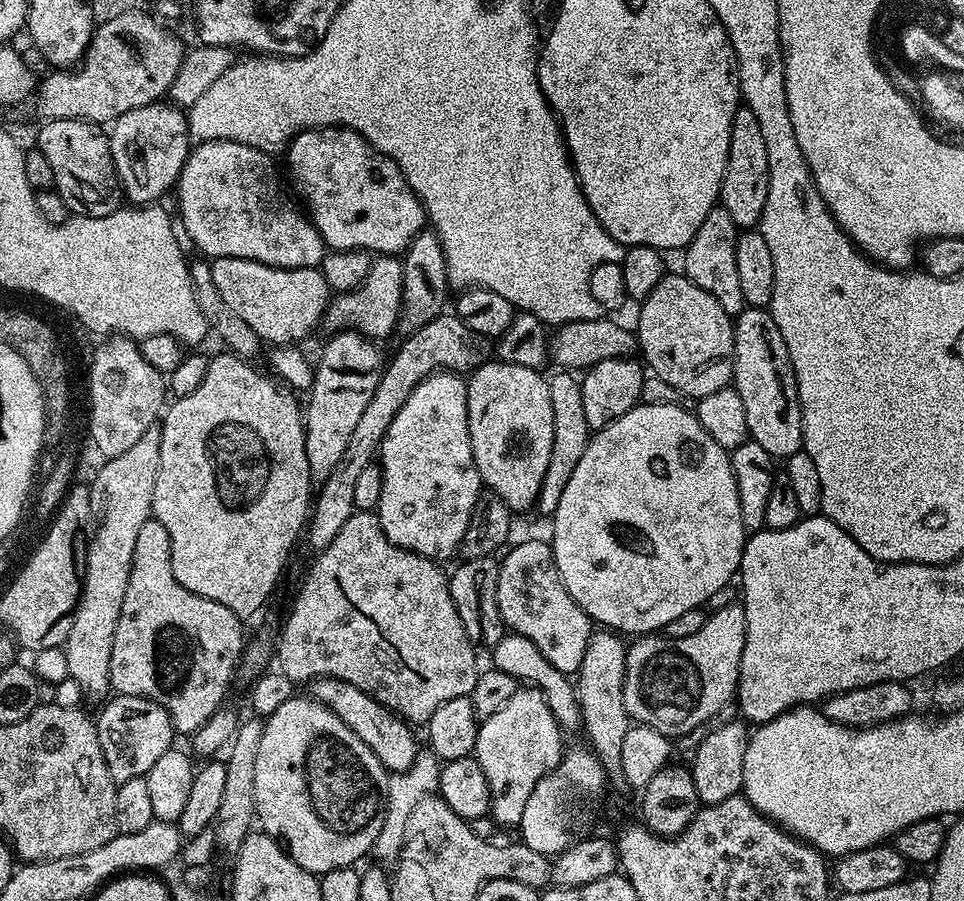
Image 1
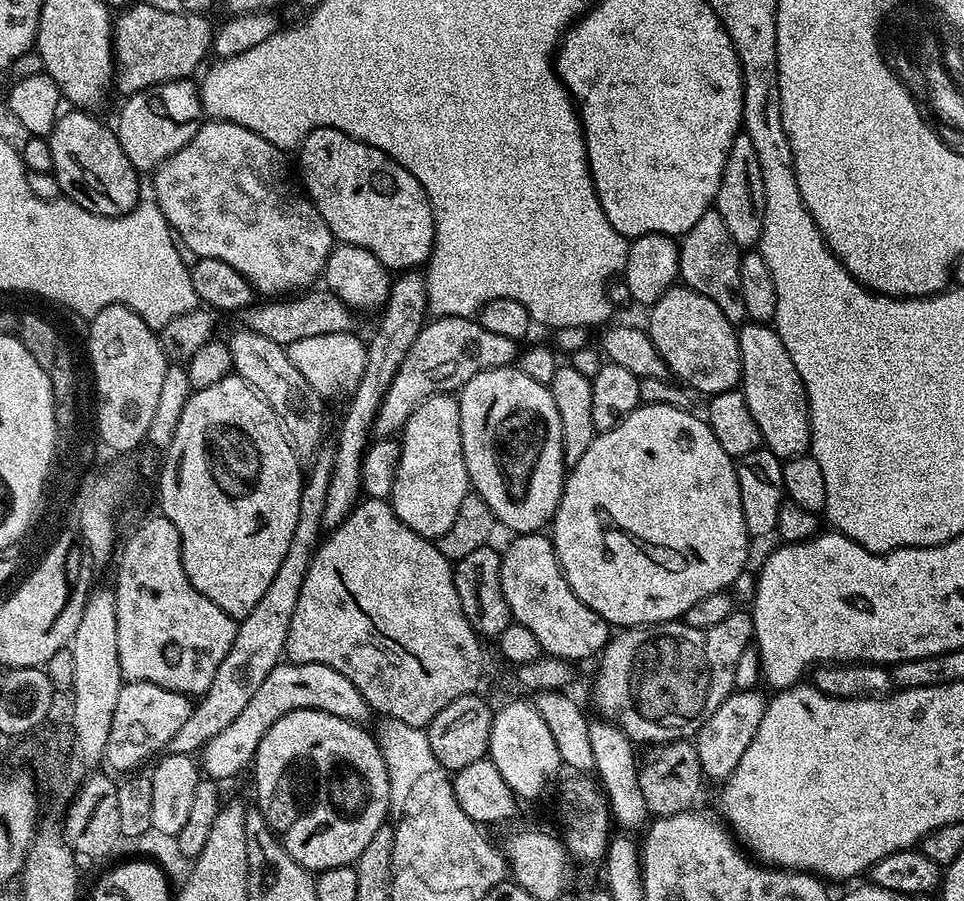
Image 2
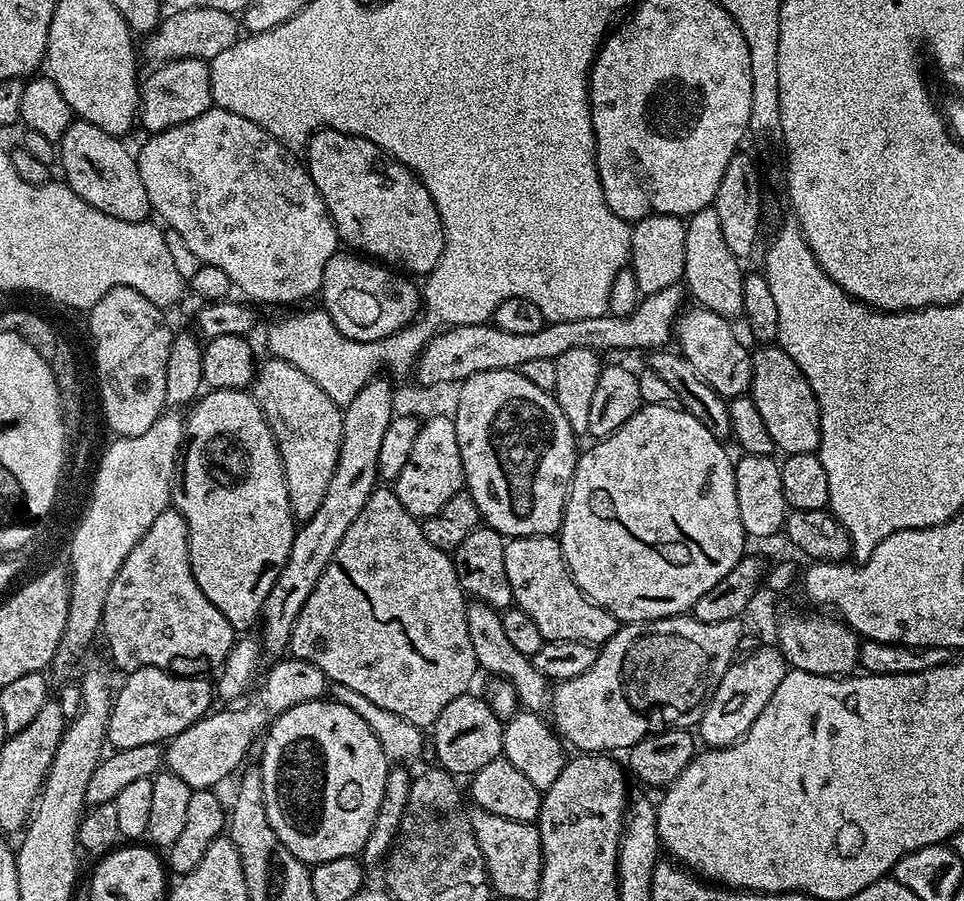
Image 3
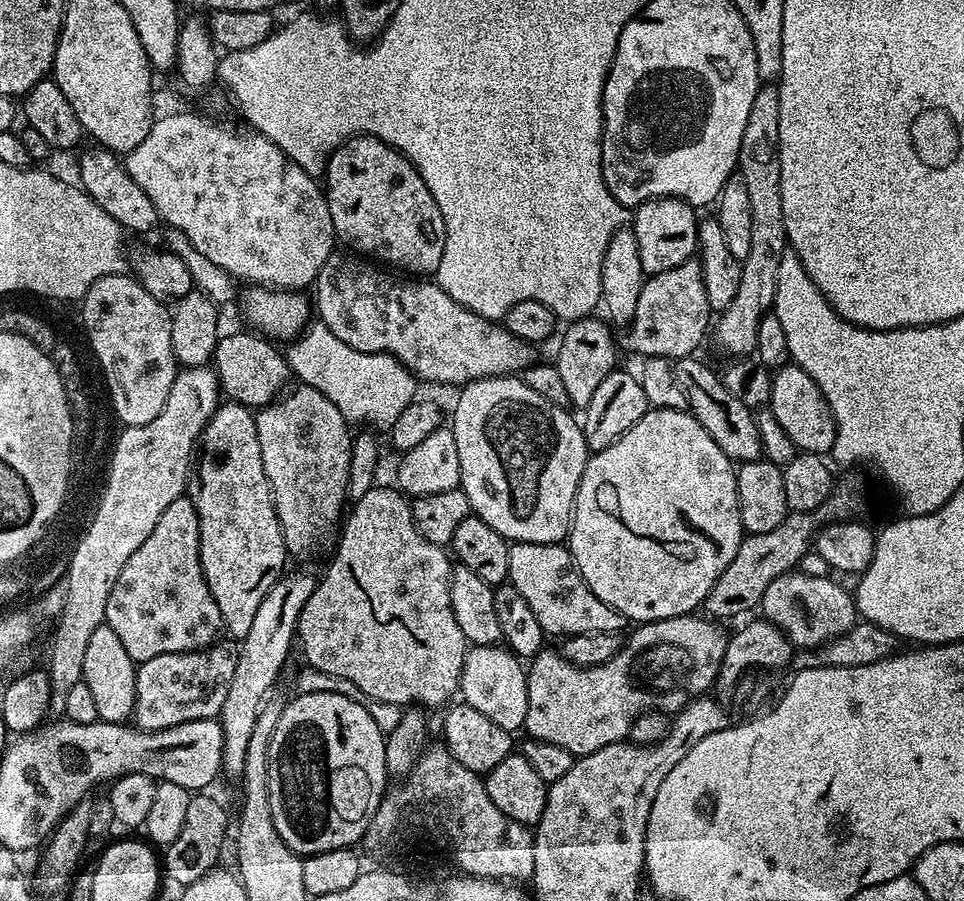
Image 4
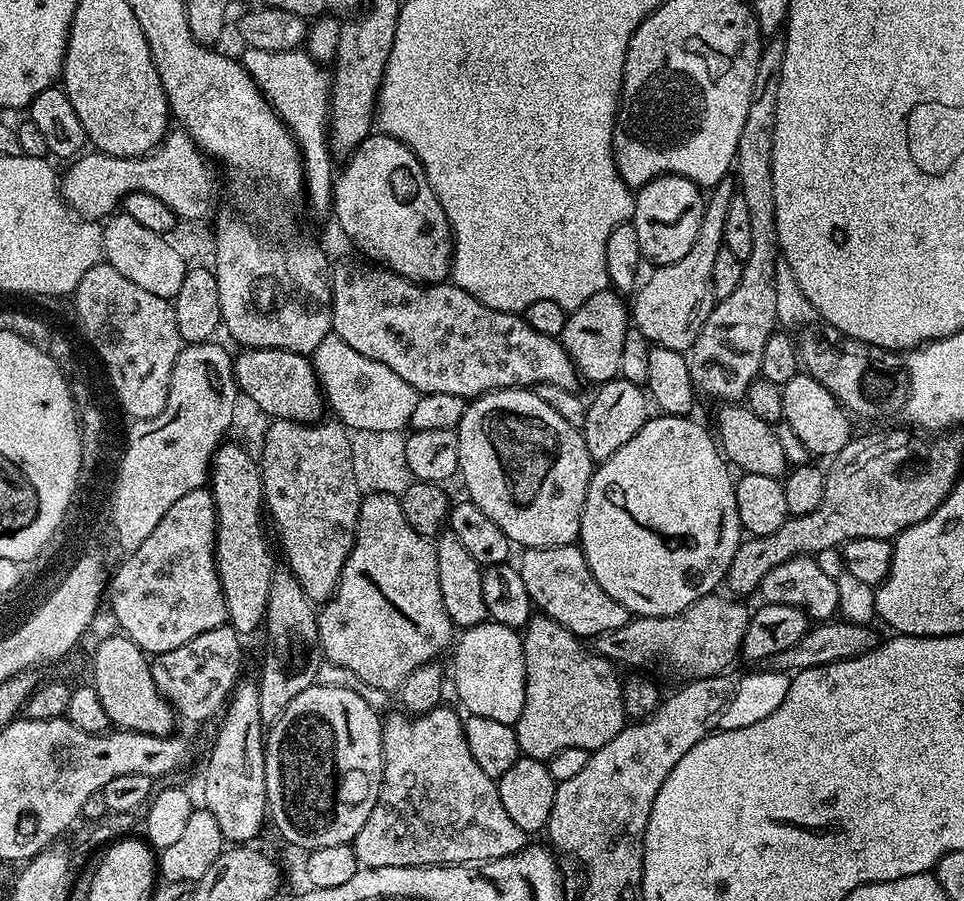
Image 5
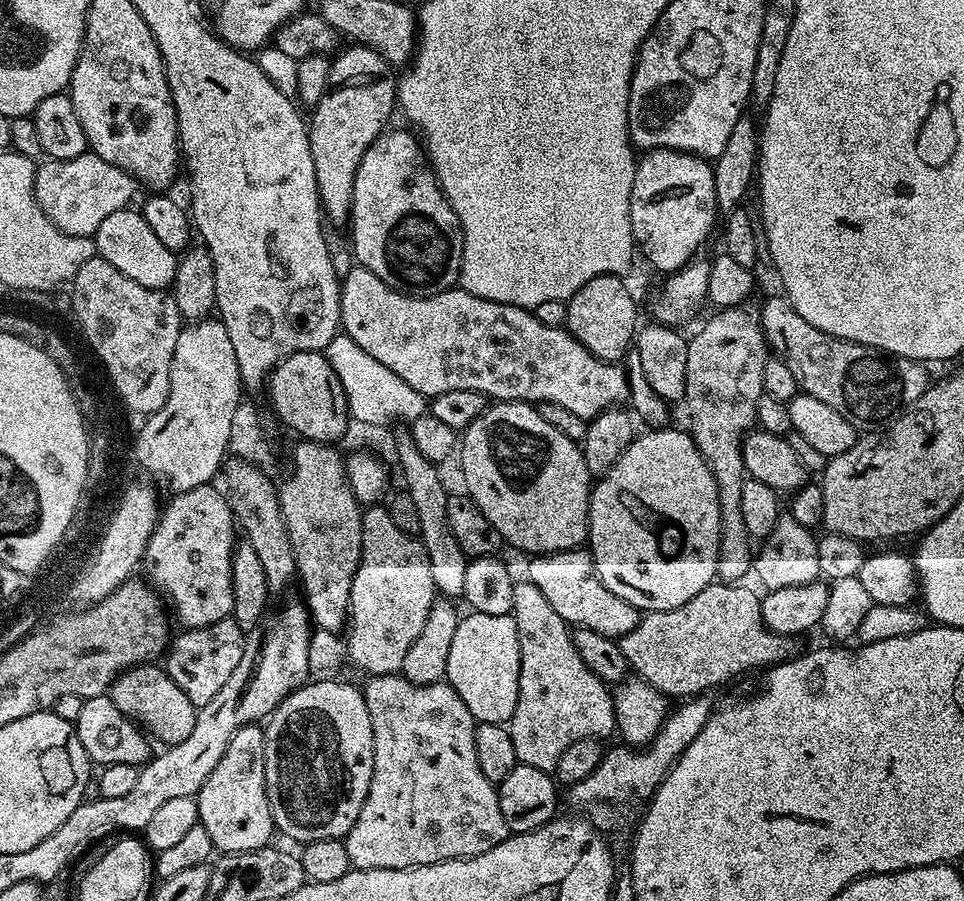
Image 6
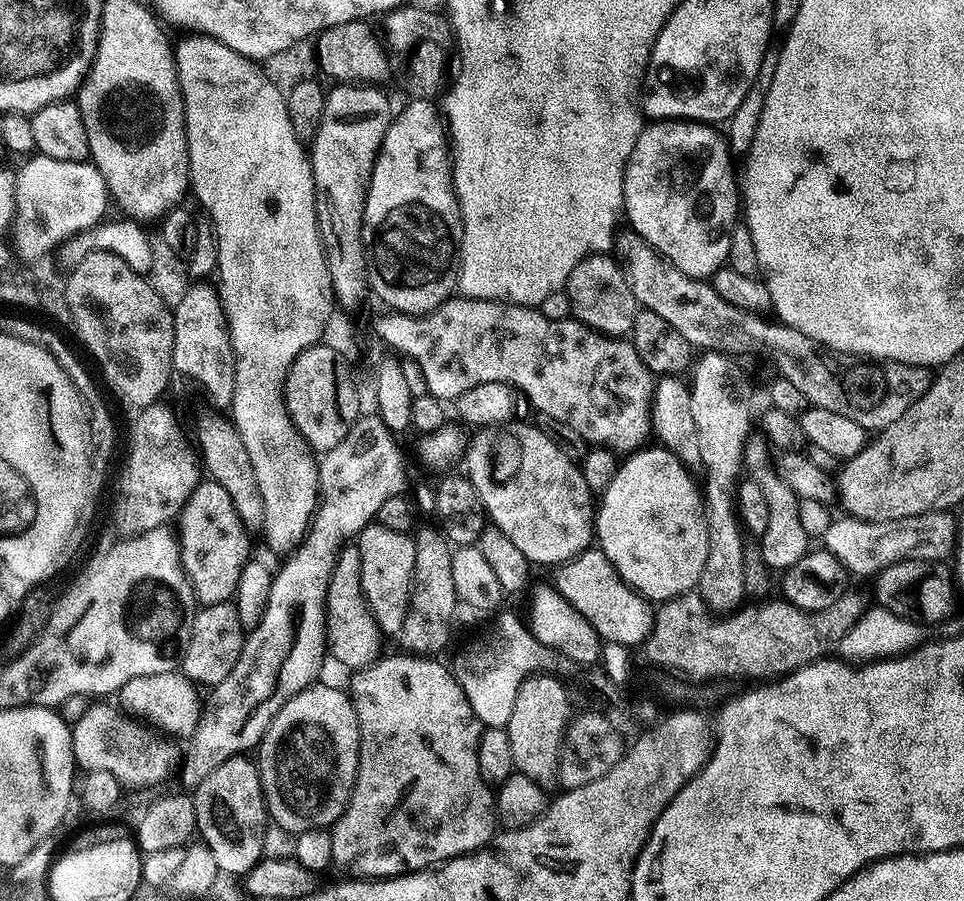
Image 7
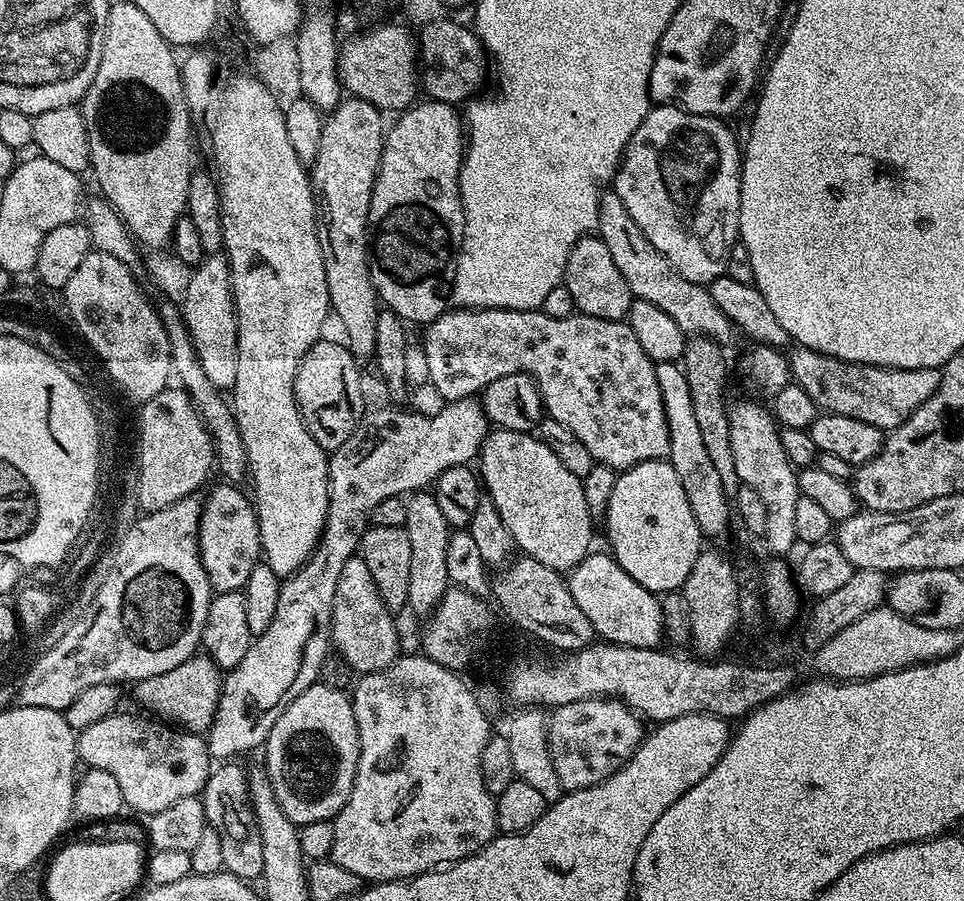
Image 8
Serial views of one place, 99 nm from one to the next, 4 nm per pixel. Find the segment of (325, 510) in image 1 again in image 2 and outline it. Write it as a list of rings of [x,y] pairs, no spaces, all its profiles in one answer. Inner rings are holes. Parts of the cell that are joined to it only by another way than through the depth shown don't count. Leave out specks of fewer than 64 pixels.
[[[437,316],[429,319],[424,328],[414,338],[414,346],[402,358],[394,382],[382,398],[382,406],[372,423],[373,437],[395,437],[404,427],[404,423],[414,414],[421,402],[431,396],[452,394],[464,387],[474,374],[507,368],[517,359],[517,341],[503,334],[493,334],[480,325],[479,319],[466,316]]]

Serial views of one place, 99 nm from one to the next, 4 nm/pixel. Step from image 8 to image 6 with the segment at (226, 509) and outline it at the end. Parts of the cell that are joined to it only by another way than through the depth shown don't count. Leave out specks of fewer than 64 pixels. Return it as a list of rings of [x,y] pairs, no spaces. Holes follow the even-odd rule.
[[[203,484],[194,490],[175,493],[171,499],[163,505],[154,534],[150,534],[143,571],[153,576],[155,587],[170,604],[172,599],[175,619],[177,616],[184,628],[201,628],[227,620],[234,606],[232,553],[238,540],[228,497],[219,487]]]

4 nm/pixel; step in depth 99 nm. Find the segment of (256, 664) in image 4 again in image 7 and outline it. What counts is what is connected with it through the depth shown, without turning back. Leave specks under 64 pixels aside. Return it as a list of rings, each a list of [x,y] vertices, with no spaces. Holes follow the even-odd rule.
[[[241,754],[222,762],[194,788],[199,839],[214,852],[221,873],[230,872],[237,878],[247,874],[265,855],[264,834],[270,820],[257,761],[247,759]]]

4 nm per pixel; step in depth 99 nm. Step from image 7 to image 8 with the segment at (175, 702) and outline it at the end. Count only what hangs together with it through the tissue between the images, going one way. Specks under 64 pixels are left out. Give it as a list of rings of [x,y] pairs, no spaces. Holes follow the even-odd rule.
[[[197,654],[173,670],[137,681],[133,688],[137,700],[155,717],[183,731],[205,735],[217,713],[223,677],[222,670],[207,654]]]

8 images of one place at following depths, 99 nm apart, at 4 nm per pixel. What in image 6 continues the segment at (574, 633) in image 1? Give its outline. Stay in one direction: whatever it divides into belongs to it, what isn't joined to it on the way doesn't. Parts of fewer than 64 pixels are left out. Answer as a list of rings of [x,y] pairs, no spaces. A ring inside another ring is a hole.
[[[583,547],[571,548],[569,552],[536,554],[529,560],[532,561],[528,564],[527,580],[542,590],[546,602],[554,606],[554,611],[569,626],[589,628],[603,636],[619,638],[630,634],[630,630],[634,630],[640,621],[640,609],[630,606],[626,598],[618,598],[618,594],[610,594],[610,590],[606,590],[592,563],[591,551]]]

